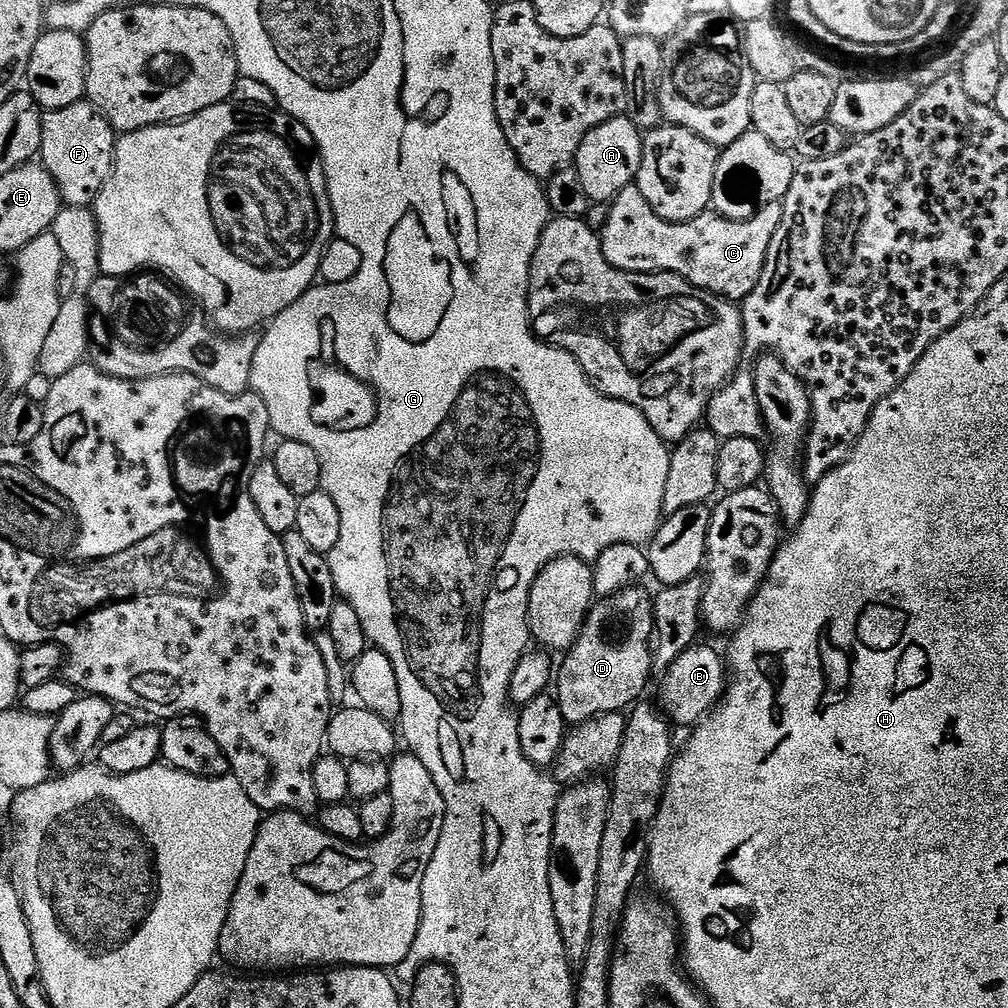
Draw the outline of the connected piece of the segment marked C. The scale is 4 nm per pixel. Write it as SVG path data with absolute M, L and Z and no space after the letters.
M633 186L622 190L610 201L607 209L608 221L600 236L600 245L610 262L623 272L672 272L683 280L689 280L693 288L723 296L725 300L742 302L758 286L758 278L764 269L764 263L770 250L770 242L784 217L783 203L762 206L752 220L731 220L721 216L715 210L709 210L692 220L663 220L642 198L639 188Z

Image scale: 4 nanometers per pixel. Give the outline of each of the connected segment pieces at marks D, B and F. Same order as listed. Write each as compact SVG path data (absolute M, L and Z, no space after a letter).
M640 586L623 588L612 596L597 599L589 608L588 616L584 619L576 640L563 657L564 665L561 668L559 665L554 676L556 704L562 710L565 725L575 726L595 716L624 712L631 709L643 697L640 695L643 694L654 668L656 619L652 609L653 597L647 596L642 589Z
M697 642L687 648L663 673L664 681L660 684L659 707L673 725L681 724L685 730L700 723L720 702L725 687L730 679L726 660L703 642Z
M87 99L62 110L42 115L42 146L39 163L54 178L60 199L70 208L88 208L95 205L96 196L110 178L116 160L118 133L104 115Z

